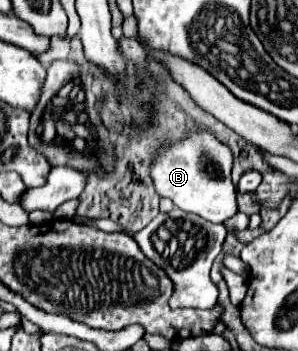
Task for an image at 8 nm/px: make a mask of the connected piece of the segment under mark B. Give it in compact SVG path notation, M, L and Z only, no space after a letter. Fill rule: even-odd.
M192 133L184 141L166 147L152 163L152 179L160 197L168 197L176 207L200 215L212 223L224 223L238 213L236 193L230 179L232 153L216 141L212 133Z

